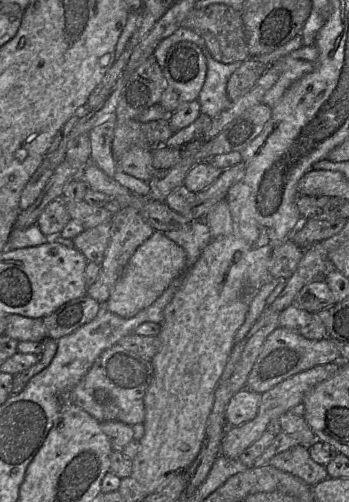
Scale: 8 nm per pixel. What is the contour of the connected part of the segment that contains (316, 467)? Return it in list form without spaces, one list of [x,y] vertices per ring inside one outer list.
[[[296,445],[275,455],[268,464],[299,477],[310,486],[329,477],[326,468],[315,462],[311,458],[308,448],[302,445]]]

